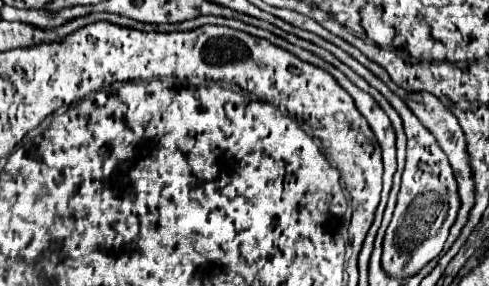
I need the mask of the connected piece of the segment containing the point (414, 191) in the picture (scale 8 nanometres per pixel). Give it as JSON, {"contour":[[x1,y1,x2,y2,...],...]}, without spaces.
{"contour":[[391,94,387,102,401,116,403,128,407,134,407,164,405,164,403,184,401,184,399,200,397,200,397,202,407,202,407,198,411,198,411,202,407,202,407,218,403,218,403,234,415,234,415,222,419,222,419,238,431,238,431,242,435,242,435,250,441,252,447,240,449,228,455,224,455,218,461,206,455,174,451,170,451,164,445,152,439,148,435,136,425,130,425,126,407,108,407,104,397,94]]}

